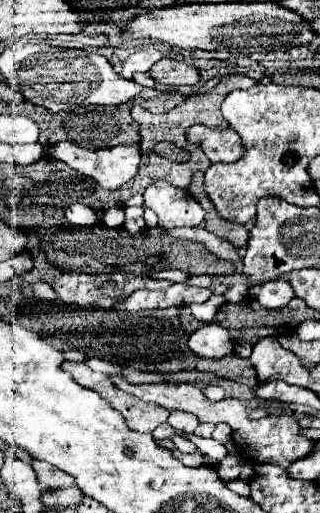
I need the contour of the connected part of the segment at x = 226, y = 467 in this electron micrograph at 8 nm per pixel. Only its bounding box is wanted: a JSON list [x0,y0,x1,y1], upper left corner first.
[216,455,242,483]

